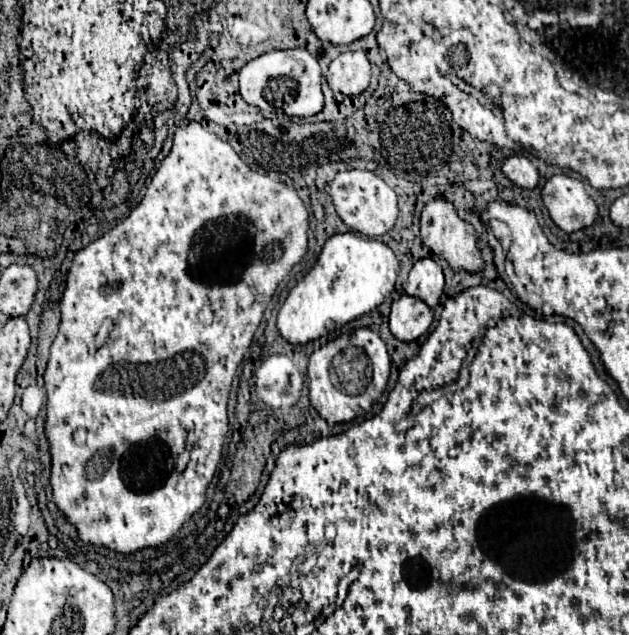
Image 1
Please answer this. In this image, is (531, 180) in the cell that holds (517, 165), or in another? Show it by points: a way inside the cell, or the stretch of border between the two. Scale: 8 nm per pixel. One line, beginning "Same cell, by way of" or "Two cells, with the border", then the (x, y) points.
Same cell, by way of (528, 169)

